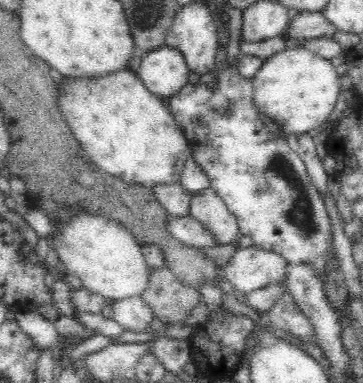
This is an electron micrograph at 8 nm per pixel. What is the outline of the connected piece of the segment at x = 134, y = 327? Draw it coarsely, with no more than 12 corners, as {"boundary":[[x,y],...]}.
{"boundary":[[142,297],[112,302],[127,332],[148,332],[152,310]]}

